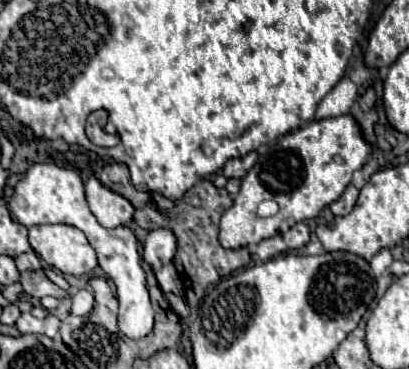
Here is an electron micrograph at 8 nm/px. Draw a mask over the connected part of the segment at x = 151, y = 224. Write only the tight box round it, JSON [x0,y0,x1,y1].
[96,162,250,306]

